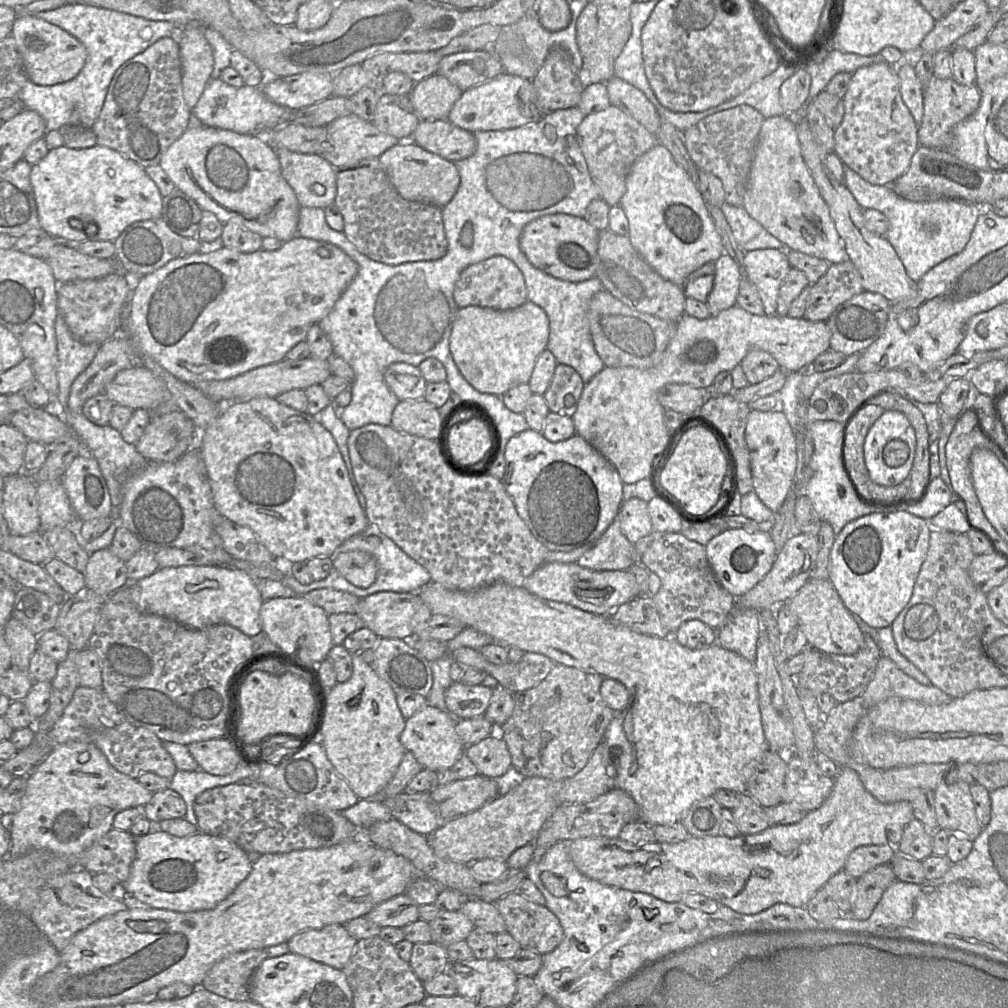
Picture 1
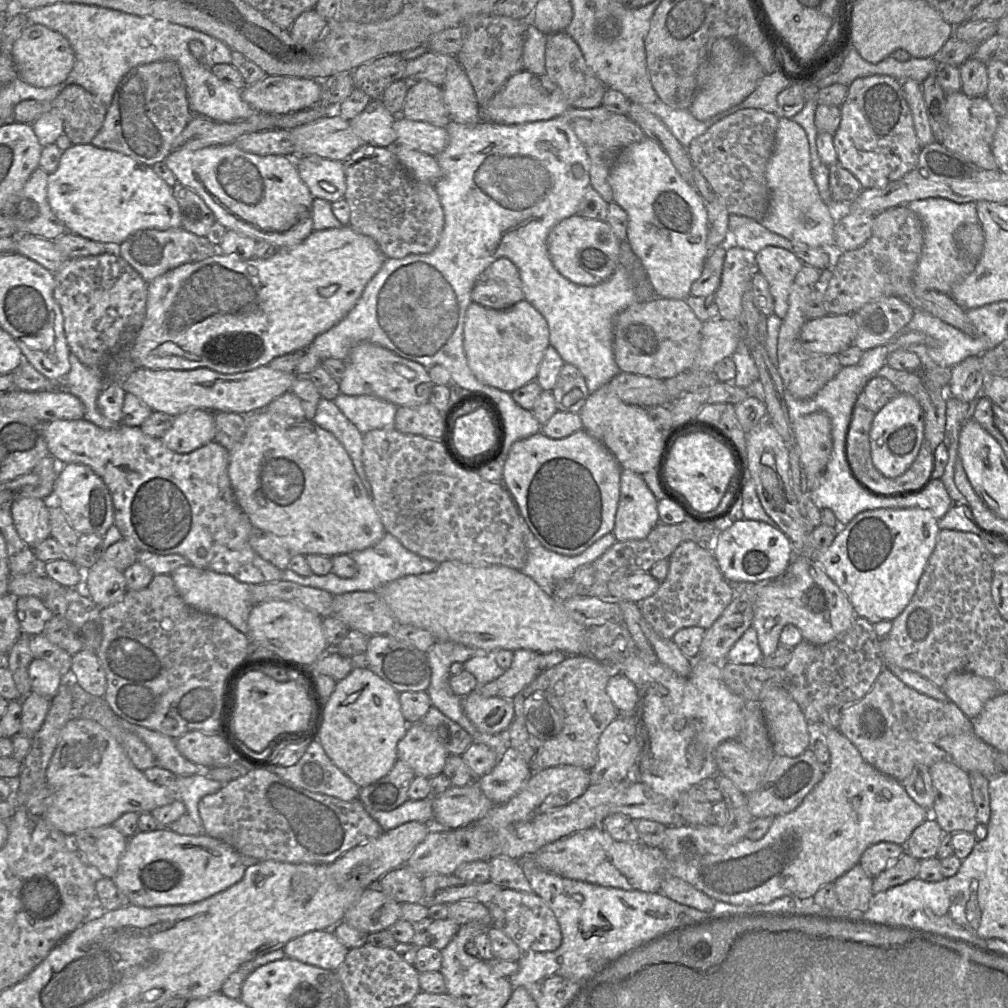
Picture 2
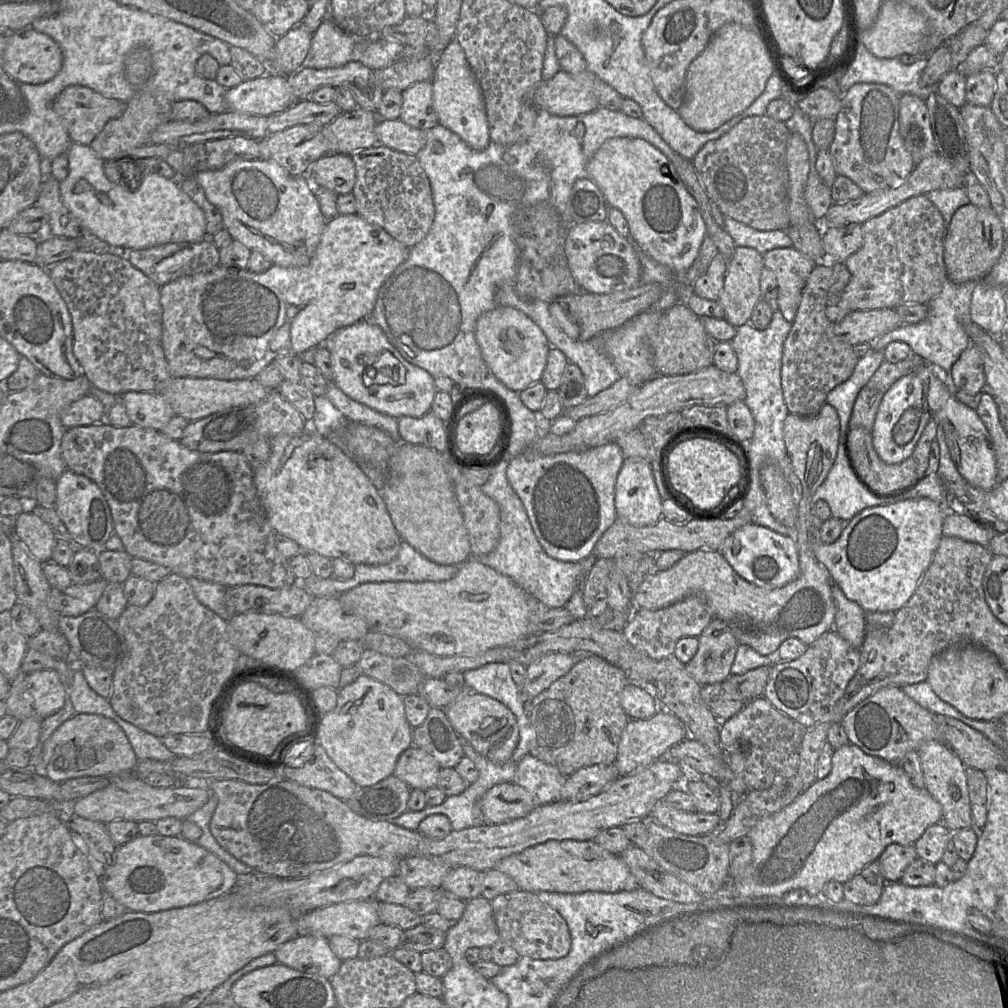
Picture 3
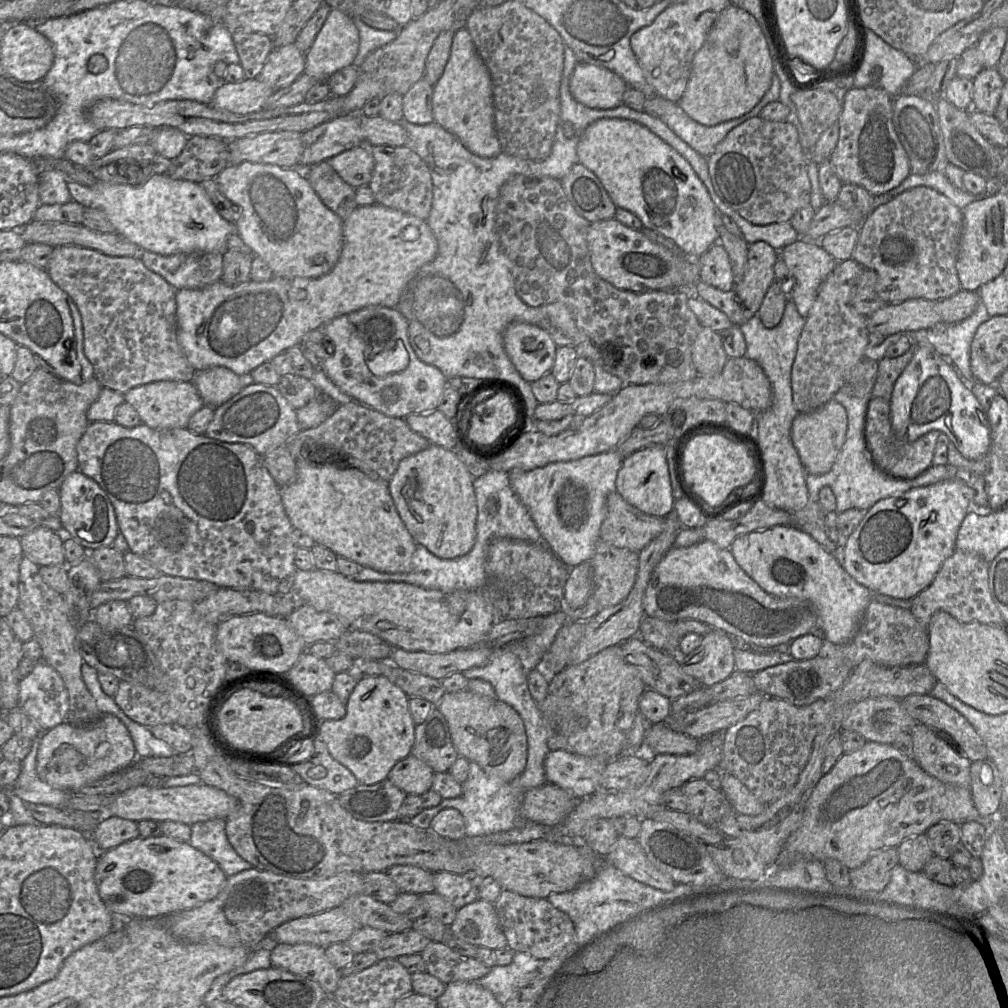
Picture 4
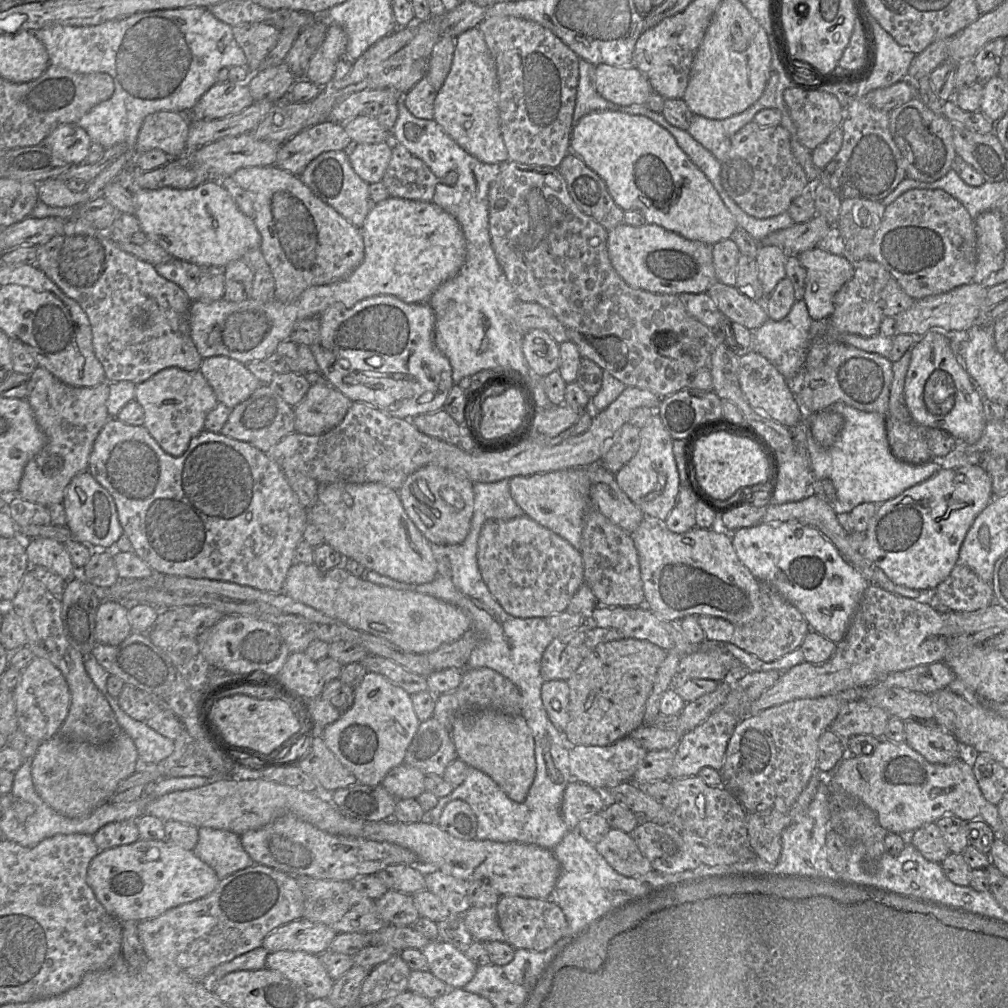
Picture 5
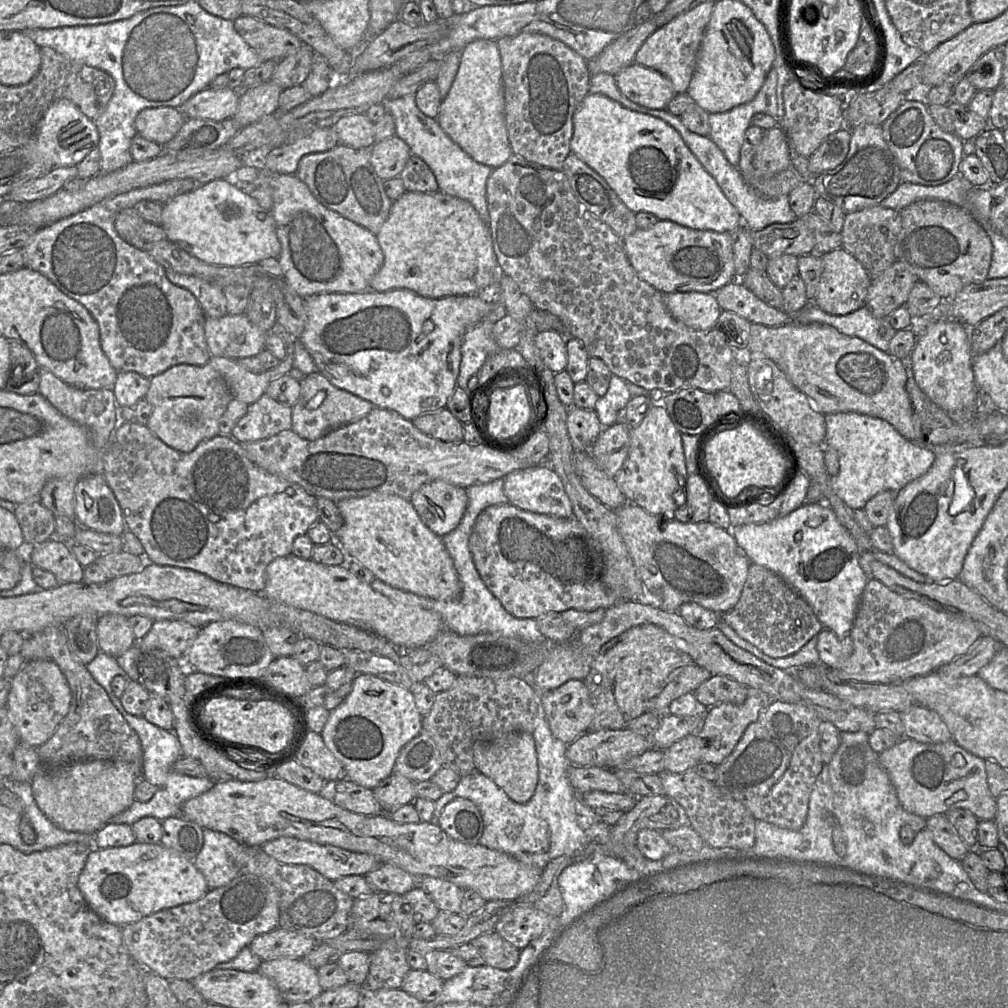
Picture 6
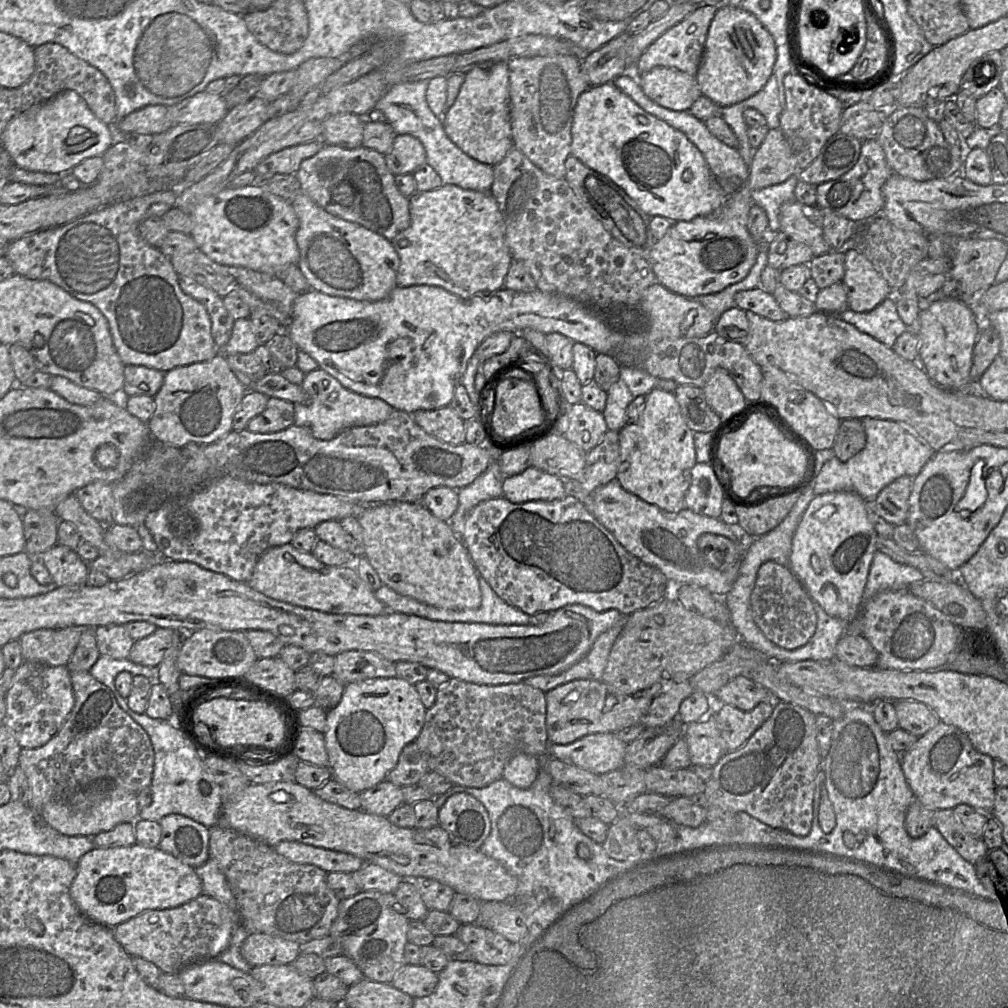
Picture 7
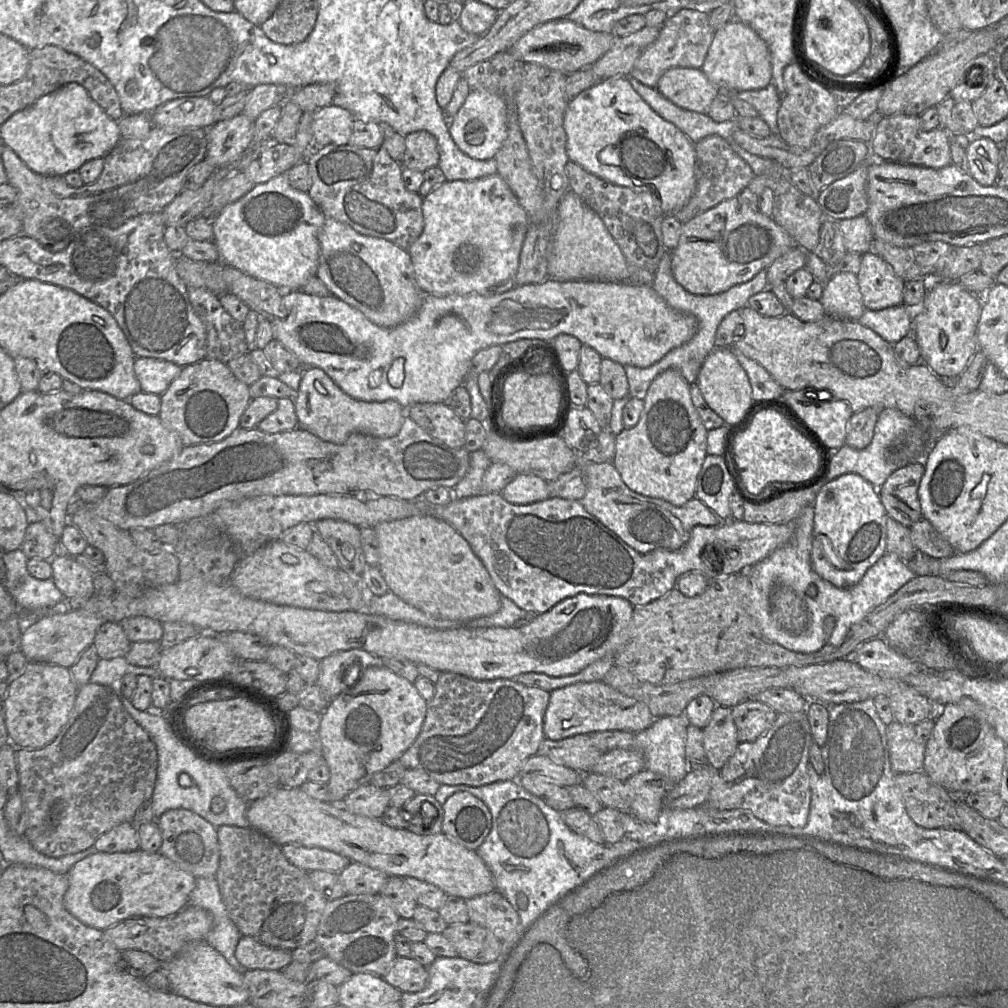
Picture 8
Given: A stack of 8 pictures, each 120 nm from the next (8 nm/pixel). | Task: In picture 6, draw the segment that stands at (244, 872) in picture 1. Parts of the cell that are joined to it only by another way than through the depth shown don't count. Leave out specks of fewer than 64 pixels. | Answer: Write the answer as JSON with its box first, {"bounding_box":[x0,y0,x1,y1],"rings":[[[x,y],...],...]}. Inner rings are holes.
{"bounding_box":[78,842,209,926],"rings":[[[135,842],[126,847],[93,848],[78,879],[78,887],[90,907],[103,919],[118,926],[139,921],[163,909],[194,902],[209,890],[193,860],[161,843]]]}

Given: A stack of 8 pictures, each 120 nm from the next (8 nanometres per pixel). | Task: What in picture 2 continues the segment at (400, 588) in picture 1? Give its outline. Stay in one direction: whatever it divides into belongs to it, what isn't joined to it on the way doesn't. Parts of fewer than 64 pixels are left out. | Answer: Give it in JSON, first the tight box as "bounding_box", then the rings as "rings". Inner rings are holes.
{"bounding_box":[282,532,439,595],"rings":[[[386,532],[383,538],[375,545],[364,550],[353,551],[348,555],[350,555],[358,565],[358,574],[354,578],[341,578],[332,571],[326,575],[316,575],[312,573],[310,576],[301,576],[287,568],[283,572],[282,580],[323,589],[333,595],[337,595],[347,592],[376,590],[392,580],[406,575],[430,573],[439,566],[438,562],[409,551],[388,532]]]}

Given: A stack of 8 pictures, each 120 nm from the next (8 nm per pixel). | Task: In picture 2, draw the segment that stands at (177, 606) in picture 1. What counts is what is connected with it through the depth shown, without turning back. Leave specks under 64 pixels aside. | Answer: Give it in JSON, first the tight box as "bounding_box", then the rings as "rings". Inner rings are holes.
{"bounding_box":[171,564,254,635],"rings":[[[191,564],[180,566],[171,574],[175,587],[190,607],[227,620],[238,631],[247,635],[248,618],[254,604],[251,601],[249,584],[243,583],[228,574],[199,568]]]}

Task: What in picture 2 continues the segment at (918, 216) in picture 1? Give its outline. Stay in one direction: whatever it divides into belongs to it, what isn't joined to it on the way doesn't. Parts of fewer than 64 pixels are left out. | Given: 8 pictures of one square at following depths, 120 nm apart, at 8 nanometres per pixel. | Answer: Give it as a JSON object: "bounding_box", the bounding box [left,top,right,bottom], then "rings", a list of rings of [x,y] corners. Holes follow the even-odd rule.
{"bounding_box":[906,198,978,295],"rings":[[[926,198],[911,201],[906,206],[919,216],[924,229],[923,247],[914,271],[913,284],[922,290],[950,295],[953,287],[974,270],[977,261],[964,256],[954,238],[954,233],[960,225],[978,223],[976,203],[955,203],[945,198]]]}

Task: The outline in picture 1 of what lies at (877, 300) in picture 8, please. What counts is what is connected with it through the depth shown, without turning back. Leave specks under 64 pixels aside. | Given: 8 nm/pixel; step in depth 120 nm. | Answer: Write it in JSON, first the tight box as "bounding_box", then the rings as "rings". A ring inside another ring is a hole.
{"bounding_box":[743,248,791,315],"rings":[[[766,248],[744,253],[743,265],[755,285],[766,315],[775,315],[779,289],[791,266],[783,250]]]}

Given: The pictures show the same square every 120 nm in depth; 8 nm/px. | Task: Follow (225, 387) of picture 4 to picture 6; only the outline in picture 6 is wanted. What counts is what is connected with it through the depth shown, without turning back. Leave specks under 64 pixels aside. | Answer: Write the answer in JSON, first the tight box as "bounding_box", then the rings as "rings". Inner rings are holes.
{"bounding_box":[209,353,296,405],"rings":[[[294,353],[287,354],[278,366],[261,374],[248,371],[235,359],[211,356],[209,363],[220,372],[233,395],[233,399],[247,405],[256,402],[265,393],[272,380],[287,374],[292,368],[296,369],[294,367]]]}

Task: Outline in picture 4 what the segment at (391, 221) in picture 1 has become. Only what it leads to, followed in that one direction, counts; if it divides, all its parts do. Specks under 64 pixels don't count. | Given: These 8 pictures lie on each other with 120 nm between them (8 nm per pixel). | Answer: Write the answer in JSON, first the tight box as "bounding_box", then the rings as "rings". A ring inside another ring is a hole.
{"bounding_box":[368,146,433,220],"rings":[[[368,146],[374,158],[374,170],[368,183],[375,204],[399,210],[427,220],[433,202],[433,182],[426,163],[405,146]]]}

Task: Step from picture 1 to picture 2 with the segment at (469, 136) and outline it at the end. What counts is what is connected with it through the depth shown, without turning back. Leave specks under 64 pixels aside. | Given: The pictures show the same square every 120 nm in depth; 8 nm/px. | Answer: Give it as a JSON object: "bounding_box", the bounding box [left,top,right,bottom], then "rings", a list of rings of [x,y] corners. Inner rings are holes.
{"bounding_box":[393,116,449,157],"rings":[[[397,116],[393,129],[397,135],[396,144],[433,157],[438,156],[449,143],[449,135],[445,127],[411,121],[402,116]]]}

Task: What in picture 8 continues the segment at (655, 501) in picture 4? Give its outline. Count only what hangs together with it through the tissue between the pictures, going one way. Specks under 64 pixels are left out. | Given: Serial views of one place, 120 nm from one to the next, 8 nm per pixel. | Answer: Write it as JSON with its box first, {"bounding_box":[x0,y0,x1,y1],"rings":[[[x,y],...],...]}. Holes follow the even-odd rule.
{"bounding_box":[613,370,707,506],"rings":[[[666,370],[651,383],[638,423],[615,436],[613,465],[627,487],[643,496],[682,506],[695,498],[697,477],[707,456],[707,433],[693,403],[690,384],[677,370]]]}

